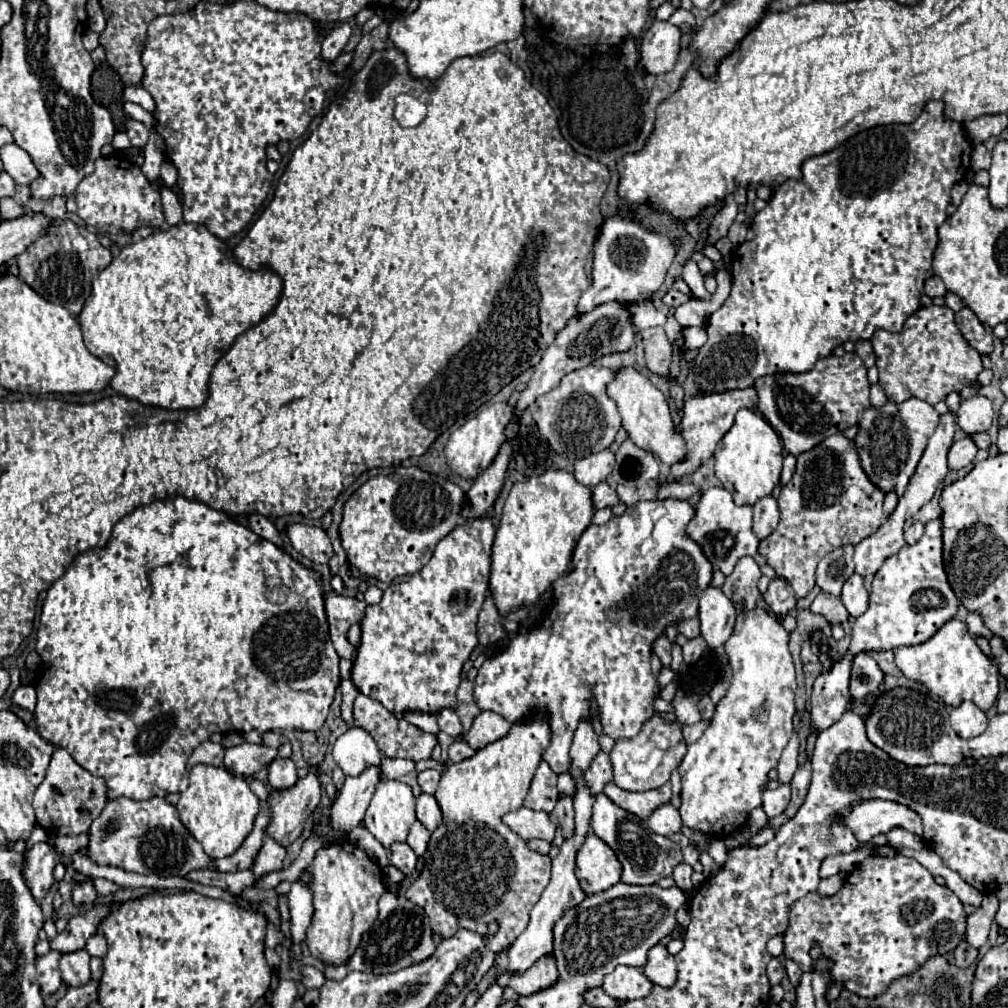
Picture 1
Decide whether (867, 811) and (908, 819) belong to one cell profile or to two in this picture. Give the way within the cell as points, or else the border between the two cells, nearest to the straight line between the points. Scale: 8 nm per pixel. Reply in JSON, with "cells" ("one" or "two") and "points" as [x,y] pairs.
{"cells":"one","points":[[898,817]]}

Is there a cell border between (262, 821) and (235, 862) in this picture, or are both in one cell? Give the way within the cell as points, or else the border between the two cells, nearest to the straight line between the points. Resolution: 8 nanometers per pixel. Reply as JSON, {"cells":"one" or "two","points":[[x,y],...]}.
{"cells":"one","points":[[242,852]]}

